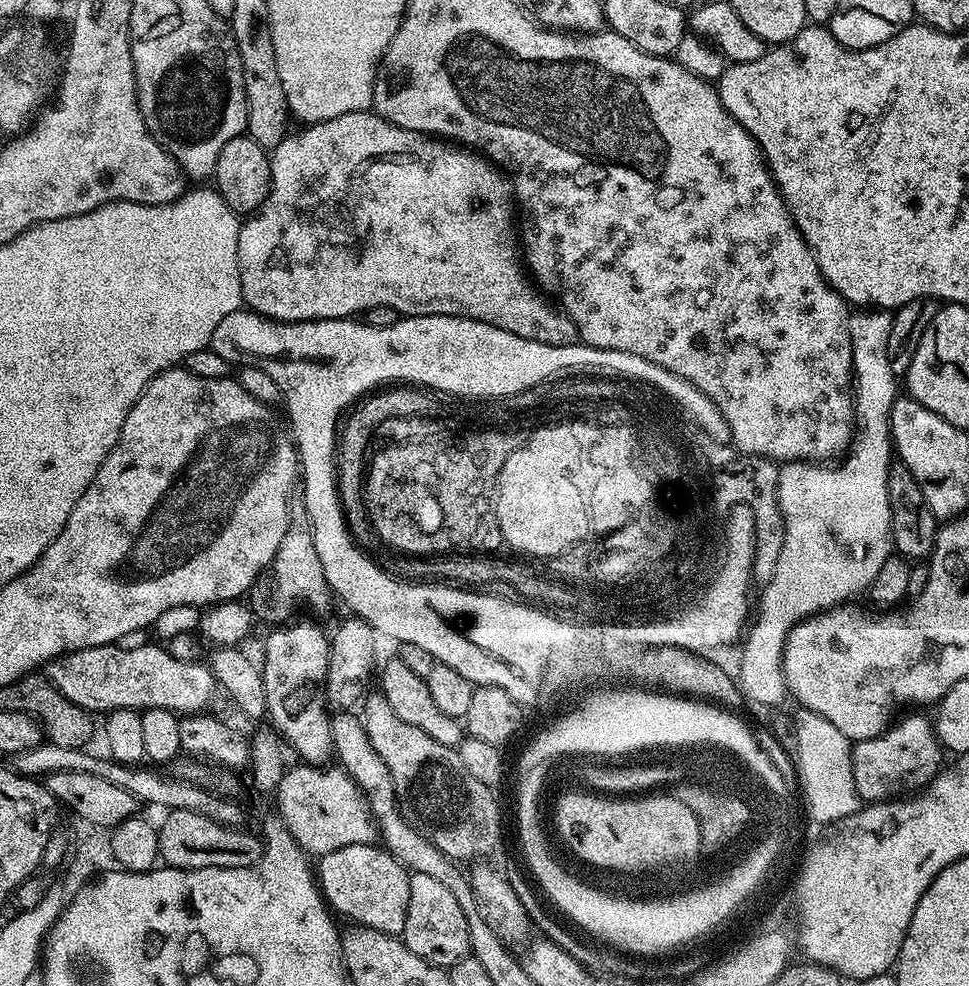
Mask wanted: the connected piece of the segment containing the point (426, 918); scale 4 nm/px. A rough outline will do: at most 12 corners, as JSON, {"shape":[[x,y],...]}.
{"shape":[[417,872],[404,945],[447,970],[471,953],[458,898]]}

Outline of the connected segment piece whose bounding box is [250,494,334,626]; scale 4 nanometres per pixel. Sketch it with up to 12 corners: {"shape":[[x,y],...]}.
{"shape":[[303,495],[250,607],[272,626],[324,612],[328,587]]}

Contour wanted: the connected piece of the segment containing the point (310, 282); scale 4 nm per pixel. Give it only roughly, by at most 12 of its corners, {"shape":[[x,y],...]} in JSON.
{"shape":[[338,114],[271,149],[244,304],[546,346],[483,155]]}

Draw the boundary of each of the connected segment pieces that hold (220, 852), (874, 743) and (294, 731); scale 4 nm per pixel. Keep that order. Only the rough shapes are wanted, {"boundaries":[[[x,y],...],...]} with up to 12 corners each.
{"boundaries":[[[172,810],[159,825],[169,868],[258,862],[262,840]],[[910,716],[852,750],[856,792],[887,802],[941,771],[934,724]],[[272,630],[266,716],[305,765],[334,756],[330,640]]]}

